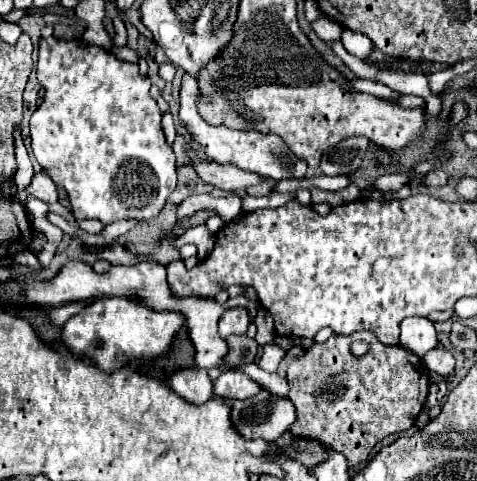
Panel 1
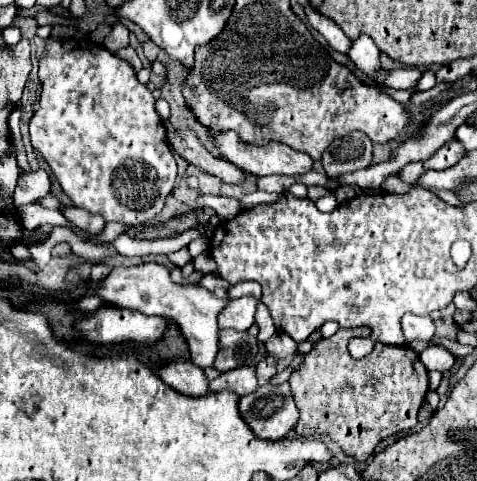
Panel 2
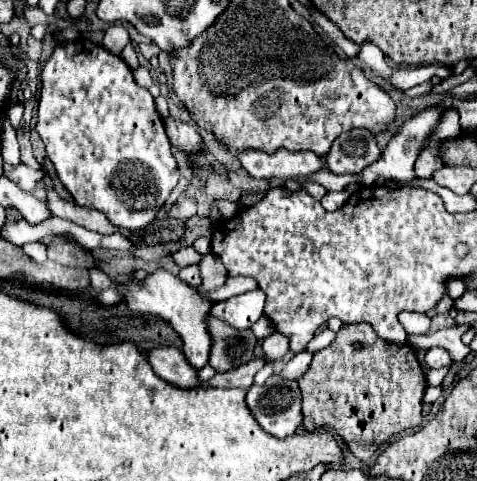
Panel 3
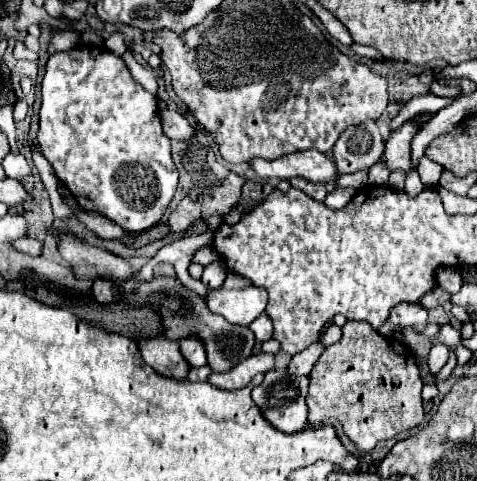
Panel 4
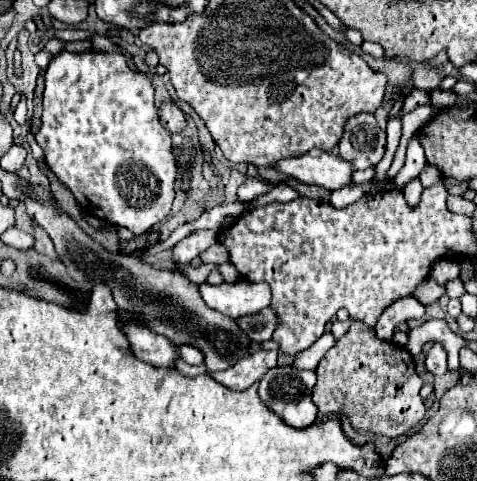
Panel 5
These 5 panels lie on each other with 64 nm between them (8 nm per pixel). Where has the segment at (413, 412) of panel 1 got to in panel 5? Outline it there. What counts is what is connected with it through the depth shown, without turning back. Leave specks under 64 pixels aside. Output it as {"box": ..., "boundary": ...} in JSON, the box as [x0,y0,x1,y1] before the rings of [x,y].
{"box":[312,322,426,438],"boundary":[[[354,322],[334,348],[320,360],[318,382],[312,400],[318,406],[318,416],[346,414],[356,430],[398,438],[410,432],[426,414],[420,398],[422,378],[414,370],[412,354],[392,342],[376,338],[374,328]]]}

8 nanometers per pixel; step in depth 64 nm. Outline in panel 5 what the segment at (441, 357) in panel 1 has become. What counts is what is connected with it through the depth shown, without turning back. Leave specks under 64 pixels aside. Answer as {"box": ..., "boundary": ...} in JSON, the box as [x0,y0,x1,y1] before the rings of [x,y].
{"box":[426,344,448,376],"boundary":[[[434,344],[426,356],[426,370],[432,372],[434,376],[442,376],[448,370],[446,364],[446,350],[440,344]]]}

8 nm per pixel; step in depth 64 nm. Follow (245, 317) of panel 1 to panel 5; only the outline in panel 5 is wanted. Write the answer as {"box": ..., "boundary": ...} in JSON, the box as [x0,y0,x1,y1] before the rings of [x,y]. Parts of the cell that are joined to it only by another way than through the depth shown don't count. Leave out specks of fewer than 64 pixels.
{"box":[198,280,272,318],"boundary":[[[238,280],[234,284],[224,282],[220,286],[202,282],[198,288],[200,288],[204,302],[210,308],[214,308],[230,318],[254,314],[254,312],[266,308],[272,300],[272,290],[268,288],[268,284],[262,284],[262,282],[252,284],[248,280]]]}

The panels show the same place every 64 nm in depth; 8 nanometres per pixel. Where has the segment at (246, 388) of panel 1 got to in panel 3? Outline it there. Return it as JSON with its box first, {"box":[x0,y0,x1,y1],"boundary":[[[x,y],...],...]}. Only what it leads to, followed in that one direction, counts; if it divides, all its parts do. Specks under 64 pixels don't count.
{"box":[206,358,266,388],"boundary":[[[254,358],[248,364],[242,364],[238,368],[232,368],[224,374],[214,374],[206,386],[210,388],[250,388],[254,382],[254,374],[266,364],[266,358]]]}

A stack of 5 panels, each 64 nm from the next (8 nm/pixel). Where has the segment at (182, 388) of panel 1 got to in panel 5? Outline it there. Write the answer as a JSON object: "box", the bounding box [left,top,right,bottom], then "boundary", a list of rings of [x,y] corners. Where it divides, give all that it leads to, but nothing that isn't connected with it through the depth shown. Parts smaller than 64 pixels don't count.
{"box":[120,322,178,368],"boundary":[[[136,322],[120,324],[120,332],[128,338],[130,350],[138,360],[160,368],[174,368],[174,360],[178,358],[178,348],[170,344],[166,336],[160,336]]]}

